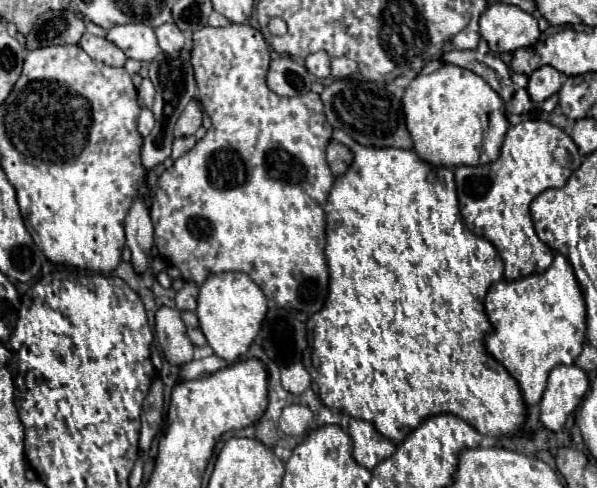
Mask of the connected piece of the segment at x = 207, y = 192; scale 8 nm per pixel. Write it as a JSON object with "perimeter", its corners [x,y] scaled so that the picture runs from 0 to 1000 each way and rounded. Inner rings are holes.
{"perimeter":[[[385,47],[382,55],[358,59],[358,55],[338,55],[322,72],[322,133],[325,133],[325,154],[332,170],[332,195],[335,207],[345,223],[345,232],[355,244],[355,260],[345,268],[345,277],[302,326],[291,330],[285,346],[278,346],[268,359],[268,383],[261,391],[261,408],[251,424],[251,445],[258,457],[258,498],[275,531],[281,531],[288,543],[295,543],[305,555],[308,576],[325,576],[328,584],[338,584],[348,568],[348,559],[372,559],[372,555],[402,555],[412,559],[436,592],[439,600],[462,617],[469,629],[479,633],[499,633],[513,645],[523,645],[539,633],[546,605],[549,605],[549,547],[546,547],[546,527],[543,527],[543,506],[546,506],[546,453],[543,453],[543,416],[549,404],[549,391],[556,383],[556,355],[546,334],[546,297],[556,281],[556,260],[543,240],[539,207],[536,195],[529,191],[513,191],[506,199],[466,199],[449,182],[449,174],[439,166],[439,137],[449,137],[452,129],[452,105],[449,88],[442,84],[439,68],[425,59],[422,51],[395,51]]]}

